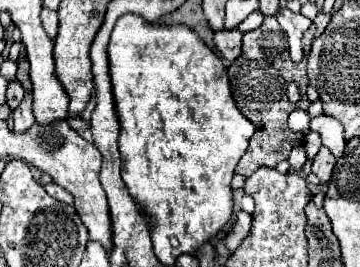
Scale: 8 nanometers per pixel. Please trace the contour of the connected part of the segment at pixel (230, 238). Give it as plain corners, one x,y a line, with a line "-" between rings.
238,211
236,213
236,223
234,227
228,231
228,235
224,237
224,245
230,249
230,251
236,251
236,247
242,243
244,237
248,237
248,231
250,231
250,225
252,225
252,217
244,211

